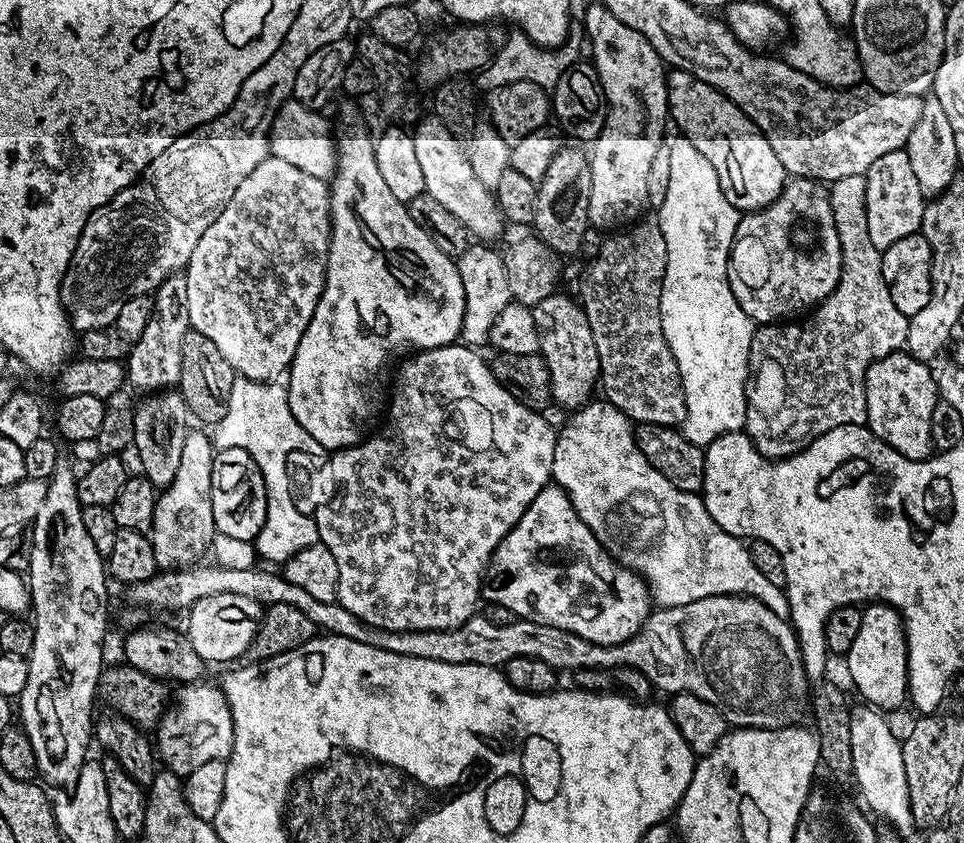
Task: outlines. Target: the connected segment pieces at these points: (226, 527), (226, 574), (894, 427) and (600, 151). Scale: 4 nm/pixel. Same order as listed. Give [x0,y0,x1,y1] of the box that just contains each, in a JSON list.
[[212,448,268,541],[127,562,806,728],[866,350,938,460],[582,2,670,230]]

